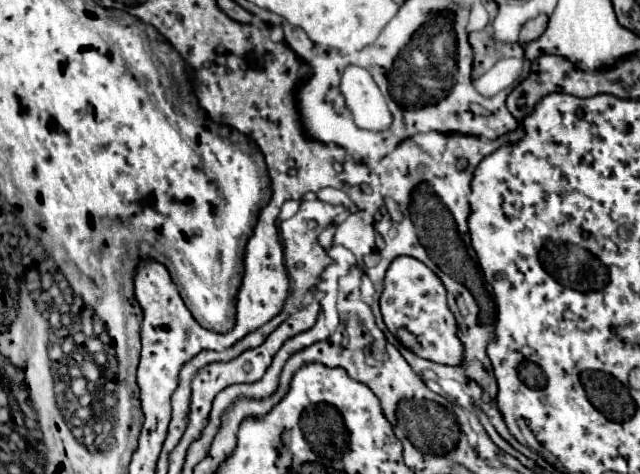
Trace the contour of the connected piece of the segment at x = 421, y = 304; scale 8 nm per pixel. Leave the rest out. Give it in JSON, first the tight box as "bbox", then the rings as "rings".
{"bbox":[380,257,462,365],"rings":[[[396,257],[390,263],[380,295],[380,309],[388,331],[396,335],[406,349],[442,365],[462,361],[462,343],[456,337],[454,315],[446,305],[446,289],[438,275],[422,261],[414,257]]]}

